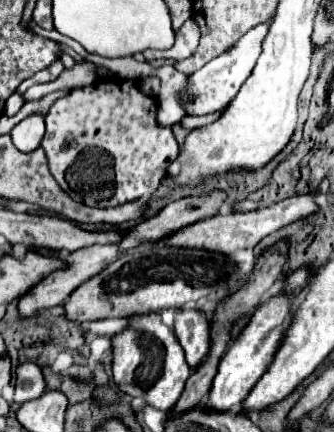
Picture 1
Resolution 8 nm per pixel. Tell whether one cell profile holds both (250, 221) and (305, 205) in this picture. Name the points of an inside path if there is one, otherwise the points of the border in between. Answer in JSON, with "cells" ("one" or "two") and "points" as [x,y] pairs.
{"cells":"one","points":[[254,230]]}

